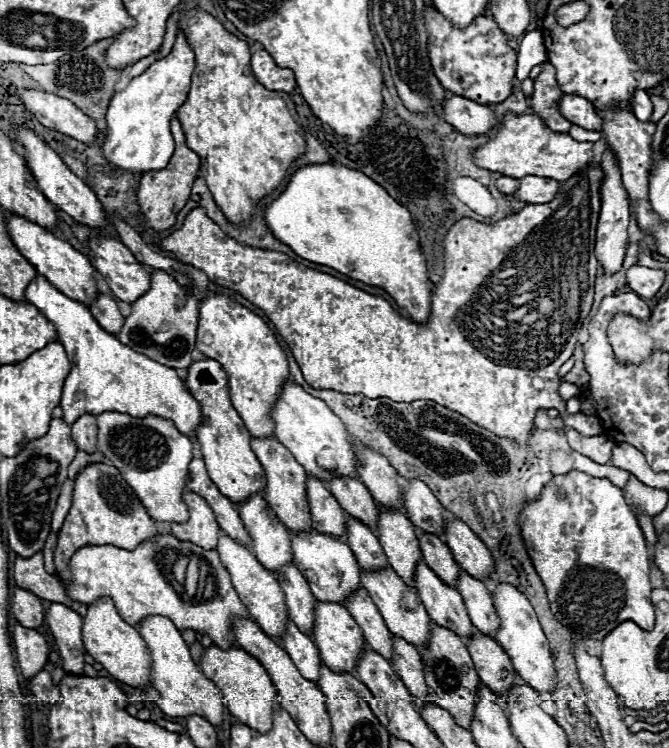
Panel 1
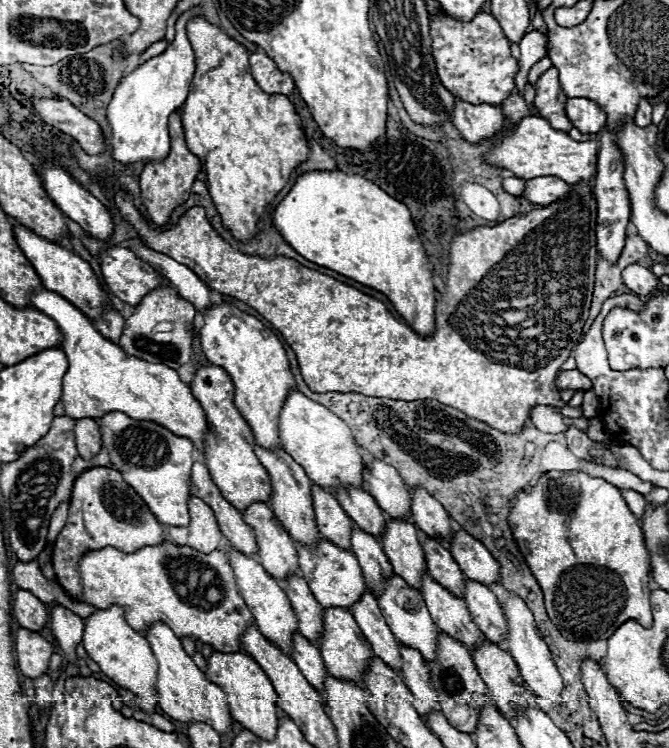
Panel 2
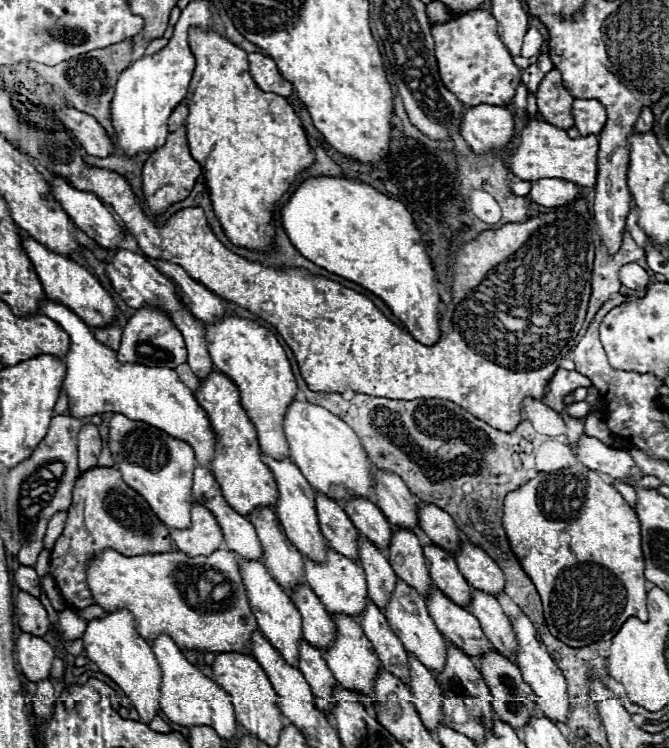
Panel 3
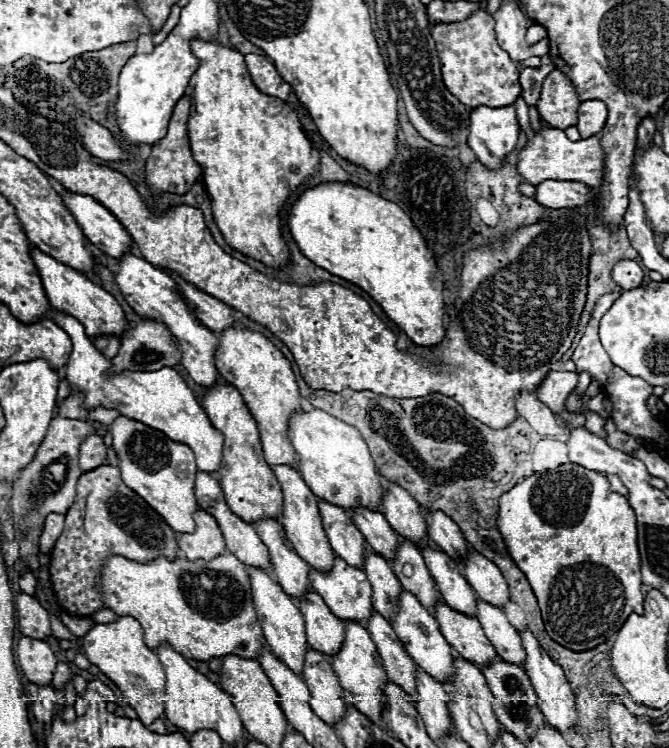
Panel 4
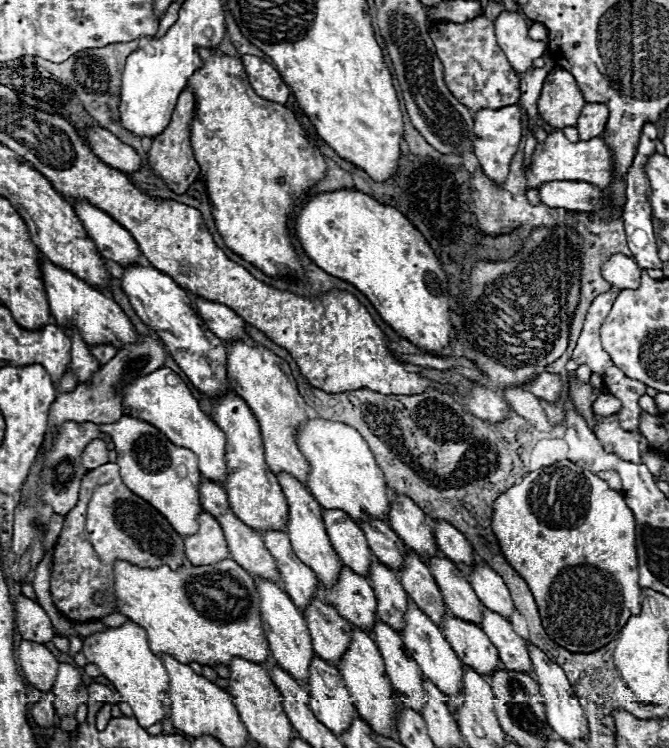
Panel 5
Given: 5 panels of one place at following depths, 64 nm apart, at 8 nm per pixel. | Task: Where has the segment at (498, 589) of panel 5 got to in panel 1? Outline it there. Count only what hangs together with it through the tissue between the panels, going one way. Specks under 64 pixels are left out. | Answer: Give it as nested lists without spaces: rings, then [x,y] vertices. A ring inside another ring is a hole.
[[[450,520],[446,524],[446,544],[454,554],[458,566],[472,578],[488,580],[494,572],[494,560],[484,546],[484,542],[460,520]]]

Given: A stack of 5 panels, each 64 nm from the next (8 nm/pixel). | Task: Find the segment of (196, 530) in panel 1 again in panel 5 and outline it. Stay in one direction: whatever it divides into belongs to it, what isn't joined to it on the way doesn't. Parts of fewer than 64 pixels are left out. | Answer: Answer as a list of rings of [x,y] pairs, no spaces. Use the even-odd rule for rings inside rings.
[[[202,512],[198,516],[200,530],[194,536],[184,538],[186,556],[192,564],[218,564],[230,556],[224,532],[212,514]]]

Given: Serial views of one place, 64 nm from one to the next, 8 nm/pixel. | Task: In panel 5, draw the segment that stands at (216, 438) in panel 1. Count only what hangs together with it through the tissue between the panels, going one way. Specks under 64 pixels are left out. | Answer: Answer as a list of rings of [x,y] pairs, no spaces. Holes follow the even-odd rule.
[[[228,392],[220,398],[214,398],[214,408],[216,414],[212,420],[222,428],[226,434],[226,466],[228,466],[228,480],[224,482],[224,488],[228,492],[230,506],[234,514],[250,528],[258,532],[268,532],[268,530],[280,530],[284,532],[286,522],[288,522],[288,504],[282,494],[282,488],[268,468],[264,460],[264,446],[262,446],[262,436],[258,422],[248,408],[248,404],[236,396],[234,392]]]

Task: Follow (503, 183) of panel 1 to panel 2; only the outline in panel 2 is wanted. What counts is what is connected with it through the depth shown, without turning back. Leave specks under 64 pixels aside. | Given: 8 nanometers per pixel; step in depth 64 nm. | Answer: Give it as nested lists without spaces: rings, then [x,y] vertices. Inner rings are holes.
[[[504,178],[504,190],[512,196],[520,196],[526,188],[526,182],[520,178]]]

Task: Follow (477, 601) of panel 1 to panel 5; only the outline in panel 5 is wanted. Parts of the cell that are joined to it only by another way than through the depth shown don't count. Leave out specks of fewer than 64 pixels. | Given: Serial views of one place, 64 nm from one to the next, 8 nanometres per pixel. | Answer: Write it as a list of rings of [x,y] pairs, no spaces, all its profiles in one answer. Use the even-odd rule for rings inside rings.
[[[484,608],[482,630],[492,640],[492,644],[498,648],[504,668],[512,668],[514,672],[524,672],[524,674],[532,672],[528,644],[524,638],[520,638],[514,632],[514,628],[508,620],[504,620],[500,614]]]

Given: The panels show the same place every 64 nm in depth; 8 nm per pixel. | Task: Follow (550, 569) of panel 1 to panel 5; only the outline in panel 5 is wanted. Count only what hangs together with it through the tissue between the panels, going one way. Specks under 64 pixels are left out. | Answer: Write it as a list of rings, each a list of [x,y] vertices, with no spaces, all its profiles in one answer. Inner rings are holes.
[[[570,460],[530,472],[494,502],[492,530],[508,564],[526,580],[548,636],[570,652],[596,652],[612,642],[630,616],[640,612],[636,520],[620,492]]]

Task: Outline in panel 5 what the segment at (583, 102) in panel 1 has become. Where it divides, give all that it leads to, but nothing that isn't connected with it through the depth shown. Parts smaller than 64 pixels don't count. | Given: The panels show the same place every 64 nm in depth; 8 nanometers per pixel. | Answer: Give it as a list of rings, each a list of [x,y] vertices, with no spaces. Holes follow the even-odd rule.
[[[600,102],[584,104],[578,124],[576,124],[580,132],[580,140],[592,140],[592,136],[600,136],[606,128],[606,122],[608,122],[606,104],[600,104]]]

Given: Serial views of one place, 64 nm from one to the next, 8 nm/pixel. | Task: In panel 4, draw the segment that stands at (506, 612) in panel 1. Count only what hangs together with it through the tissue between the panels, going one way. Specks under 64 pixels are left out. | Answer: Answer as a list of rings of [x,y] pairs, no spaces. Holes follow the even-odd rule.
[[[524,630],[520,632],[522,636],[522,644],[526,648],[526,664],[524,664],[524,670],[528,674],[528,678],[532,680],[532,686],[538,694],[538,706],[542,710],[542,714],[546,716],[546,722],[556,728],[558,732],[576,732],[576,724],[580,720],[578,716],[578,710],[576,710],[576,704],[574,704],[574,698],[572,698],[572,688],[564,676],[564,670],[550,660],[550,656],[544,652],[544,648],[536,642],[536,638],[532,636],[530,630]]]

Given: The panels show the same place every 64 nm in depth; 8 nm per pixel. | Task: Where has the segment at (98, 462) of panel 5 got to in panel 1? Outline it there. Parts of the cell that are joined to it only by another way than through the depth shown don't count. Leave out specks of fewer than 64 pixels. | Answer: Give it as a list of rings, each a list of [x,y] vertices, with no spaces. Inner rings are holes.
[[[84,414],[80,416],[74,424],[74,434],[78,428],[78,450],[86,452],[86,454],[94,454],[96,452],[96,434],[98,434],[98,426],[96,426],[96,416],[92,414]]]

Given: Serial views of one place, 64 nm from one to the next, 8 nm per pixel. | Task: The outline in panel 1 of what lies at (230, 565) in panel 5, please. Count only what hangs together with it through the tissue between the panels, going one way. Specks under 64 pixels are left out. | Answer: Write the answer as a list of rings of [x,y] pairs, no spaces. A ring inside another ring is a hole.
[[[158,534],[156,538],[140,544],[136,550],[122,550],[110,544],[108,546],[84,546],[72,556],[70,570],[74,574],[74,582],[70,586],[64,586],[70,598],[82,604],[94,604],[100,598],[110,598],[114,600],[120,616],[130,626],[138,626],[140,620],[144,620],[146,616],[166,616],[174,622],[178,630],[188,628],[188,630],[206,634],[212,638],[214,646],[228,650],[228,648],[236,648],[236,636],[232,628],[234,620],[250,618],[248,608],[240,602],[232,586],[230,572],[220,562],[220,554],[216,550],[202,550],[200,546],[192,542],[180,542],[172,534]]]

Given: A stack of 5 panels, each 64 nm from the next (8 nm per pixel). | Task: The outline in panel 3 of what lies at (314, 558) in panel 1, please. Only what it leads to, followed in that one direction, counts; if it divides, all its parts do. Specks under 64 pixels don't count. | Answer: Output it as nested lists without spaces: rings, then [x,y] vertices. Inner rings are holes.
[[[328,548],[328,560],[324,564],[318,564],[318,562],[304,558],[304,580],[316,592],[316,596],[322,600],[322,604],[326,606],[326,610],[330,614],[360,616],[360,612],[364,612],[364,608],[366,608],[368,588],[366,588],[364,570],[356,562],[334,552],[332,548]]]

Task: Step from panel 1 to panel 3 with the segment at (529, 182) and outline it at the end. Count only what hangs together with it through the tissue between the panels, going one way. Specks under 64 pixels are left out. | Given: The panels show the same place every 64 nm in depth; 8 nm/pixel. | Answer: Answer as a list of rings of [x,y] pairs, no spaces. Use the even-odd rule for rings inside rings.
[[[548,178],[548,180],[538,180],[532,184],[532,192],[528,194],[528,198],[540,206],[548,206],[548,208],[556,208],[556,206],[564,206],[570,204],[574,200],[578,200],[578,196],[582,196],[582,188],[578,184],[566,182],[566,180],[556,180],[556,178]]]

